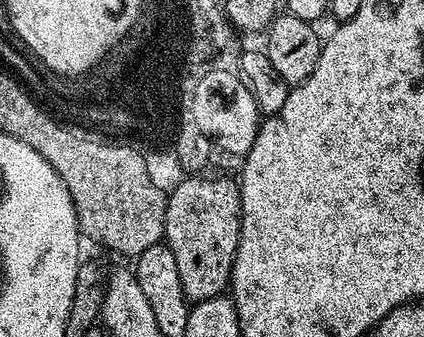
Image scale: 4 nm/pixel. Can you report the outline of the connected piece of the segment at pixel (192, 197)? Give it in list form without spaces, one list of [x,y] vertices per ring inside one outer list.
[[[189,174],[168,193],[164,243],[175,254],[183,294],[193,304],[215,299],[230,287],[241,237],[241,189],[236,179]]]

